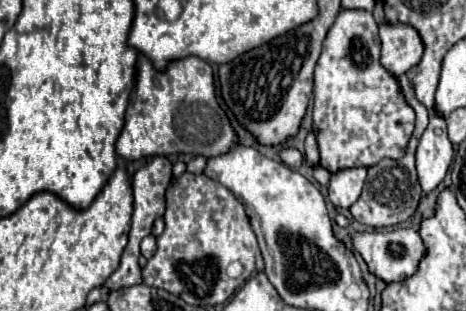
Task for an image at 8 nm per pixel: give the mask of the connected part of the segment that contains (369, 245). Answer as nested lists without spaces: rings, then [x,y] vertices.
[[[398,228],[398,230],[392,230],[392,232],[354,232],[352,244],[362,254],[364,262],[368,264],[368,270],[376,278],[384,280],[386,284],[412,276],[418,268],[422,254],[424,254],[422,238],[412,228]]]

